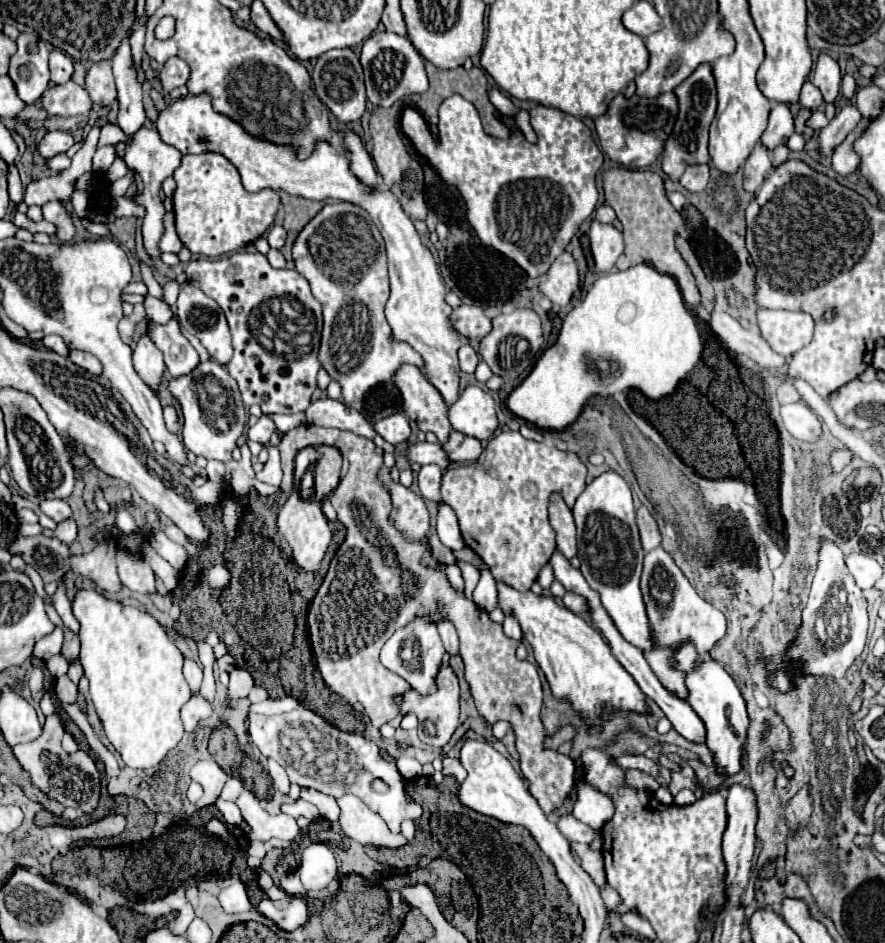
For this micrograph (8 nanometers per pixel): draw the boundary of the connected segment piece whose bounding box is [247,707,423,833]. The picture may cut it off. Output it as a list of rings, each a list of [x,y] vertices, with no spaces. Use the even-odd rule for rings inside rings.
[[[299,707],[291,713],[281,713],[279,717],[263,717],[249,711],[247,717],[253,745],[265,757],[281,763],[293,783],[333,797],[355,793],[369,809],[383,817],[391,833],[399,833],[401,821],[421,817],[421,805],[409,801],[395,763],[385,761],[379,755],[377,743],[363,733],[341,731],[309,707]]]

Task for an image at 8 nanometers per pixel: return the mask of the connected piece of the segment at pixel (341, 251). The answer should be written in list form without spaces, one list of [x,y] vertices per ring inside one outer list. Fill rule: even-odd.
[[[331,203],[299,233],[293,245],[295,269],[309,281],[313,297],[323,305],[323,337],[319,361],[341,383],[343,401],[353,403],[377,383],[391,381],[401,363],[421,365],[421,357],[405,343],[391,339],[383,307],[389,297],[387,255],[379,229],[355,203]]]

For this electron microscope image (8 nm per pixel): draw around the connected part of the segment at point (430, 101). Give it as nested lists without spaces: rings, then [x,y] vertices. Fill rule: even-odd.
[[[427,63],[427,73],[429,73],[429,91],[427,93],[421,93],[421,95],[411,95],[411,103],[425,115],[425,119],[429,123],[437,123],[437,109],[439,109],[441,101],[459,93],[469,103],[473,103],[475,109],[479,111],[479,115],[483,119],[485,133],[489,133],[493,137],[501,137],[501,139],[509,137],[509,129],[495,117],[495,109],[493,109],[493,105],[487,99],[487,77],[485,77],[485,71],[483,69],[473,67],[471,71],[465,71],[463,67],[457,67],[457,69],[443,69],[441,71],[433,63]]]

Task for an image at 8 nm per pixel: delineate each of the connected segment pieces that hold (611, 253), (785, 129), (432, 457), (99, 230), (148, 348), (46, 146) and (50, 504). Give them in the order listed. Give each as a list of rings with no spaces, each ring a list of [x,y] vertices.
[[[593,221],[589,229],[591,239],[591,251],[595,259],[595,269],[599,273],[609,273],[617,261],[617,257],[623,253],[623,235],[613,225],[601,225]]]
[[[775,103],[769,115],[769,125],[765,129],[765,133],[761,135],[761,143],[773,151],[777,145],[787,143],[787,139],[793,135],[795,127],[793,127],[793,115],[789,111],[789,105],[783,103]]]
[[[413,443],[407,447],[405,451],[407,461],[411,463],[419,463],[419,465],[429,465],[429,463],[437,463],[441,467],[447,467],[451,461],[447,459],[447,453],[439,447],[439,443]]]
[[[83,219],[83,223],[89,229],[91,237],[111,237],[111,231],[107,229],[107,225],[103,225],[103,223],[91,223],[87,219]]]
[[[147,325],[145,331],[141,333],[139,341],[135,343],[133,349],[133,363],[137,363],[137,373],[139,377],[149,385],[155,387],[157,383],[161,383],[163,371],[165,371],[165,363],[163,363],[163,353],[155,347],[155,343],[149,337],[151,327]]]
[[[47,131],[39,141],[37,151],[41,153],[43,159],[49,159],[57,153],[67,151],[71,145],[73,145],[73,135],[69,131]]]
[[[51,499],[51,501],[41,501],[39,503],[41,511],[45,515],[49,515],[53,521],[61,523],[61,521],[67,521],[71,519],[71,507],[67,505],[65,499]]]

